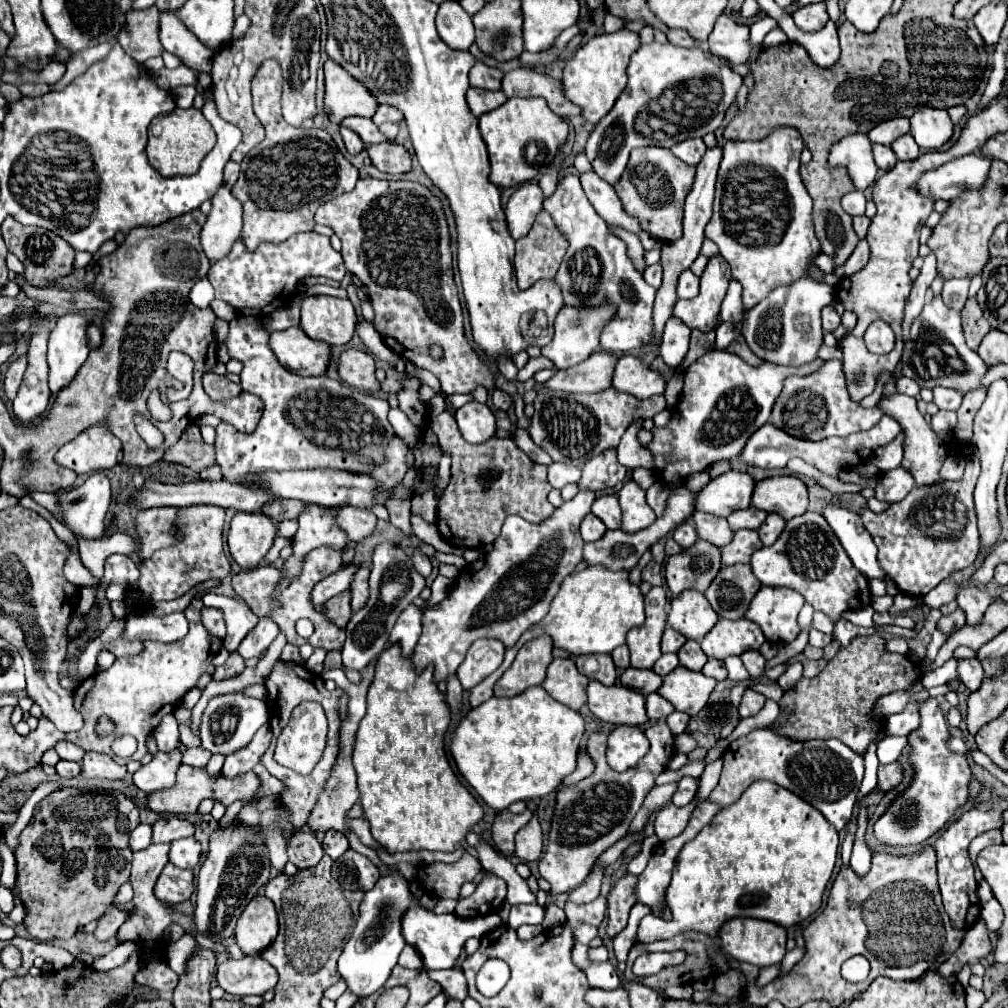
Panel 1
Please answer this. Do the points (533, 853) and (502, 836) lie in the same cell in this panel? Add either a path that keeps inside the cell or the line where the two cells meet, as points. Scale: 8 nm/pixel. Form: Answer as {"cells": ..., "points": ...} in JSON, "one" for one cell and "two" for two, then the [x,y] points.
{"cells":"two","points":[[514,853],[515,835],[517,834],[517,831],[519,831],[519,829],[522,829],[533,818],[533,812]]}

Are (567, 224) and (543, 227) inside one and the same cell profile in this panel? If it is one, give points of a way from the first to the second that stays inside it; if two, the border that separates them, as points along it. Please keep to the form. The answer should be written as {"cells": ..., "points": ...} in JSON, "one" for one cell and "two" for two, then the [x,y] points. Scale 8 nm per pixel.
{"cells":"two","points":[[543,210],[549,212],[557,229],[569,242],[567,252],[554,279]]}

